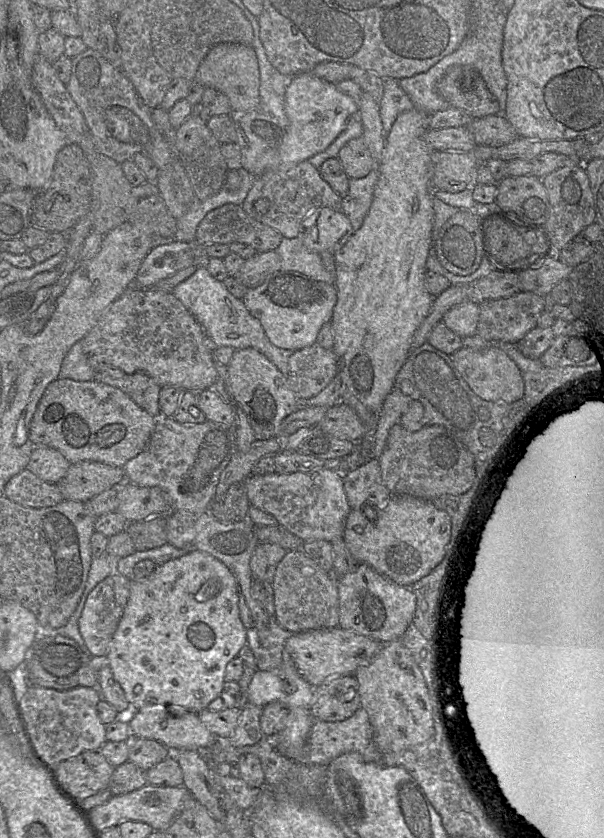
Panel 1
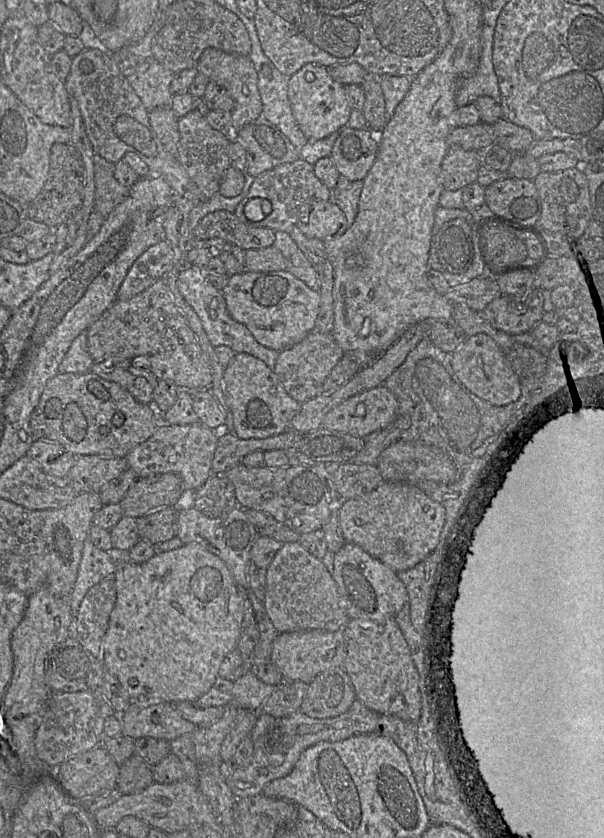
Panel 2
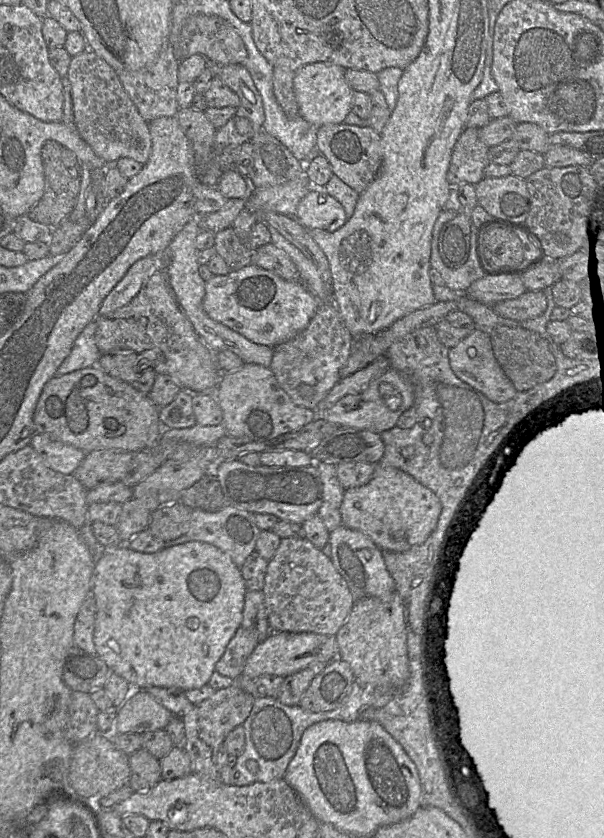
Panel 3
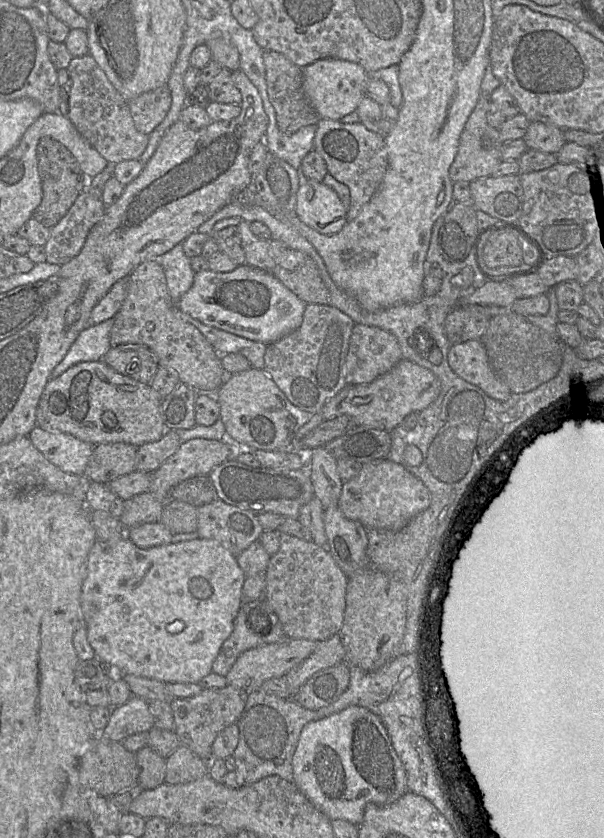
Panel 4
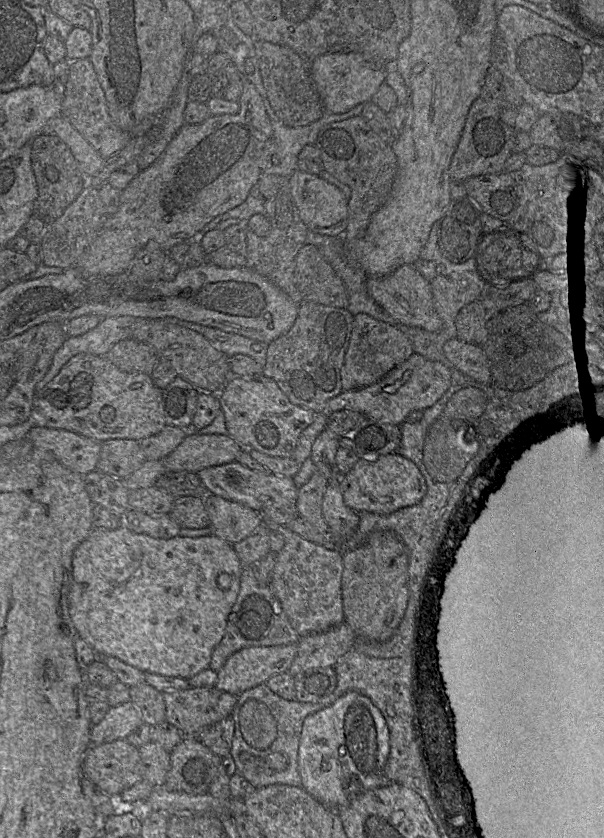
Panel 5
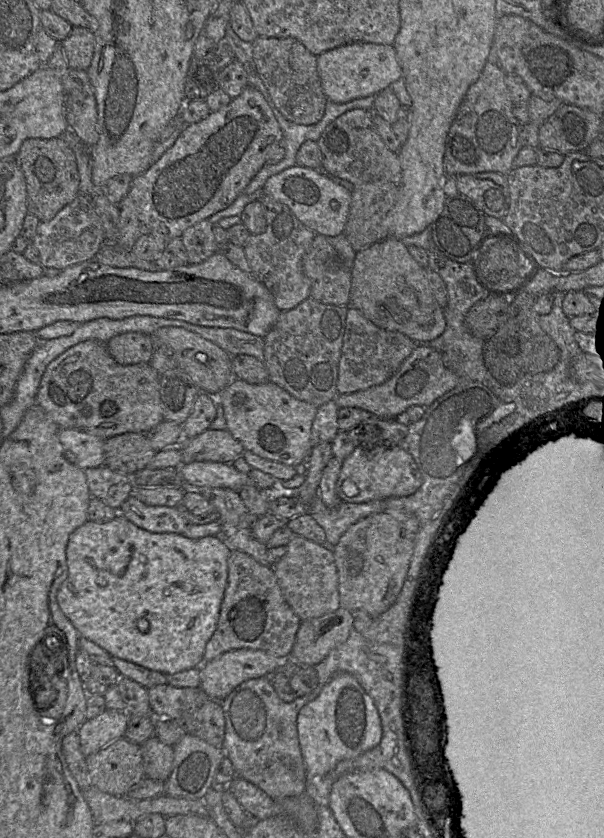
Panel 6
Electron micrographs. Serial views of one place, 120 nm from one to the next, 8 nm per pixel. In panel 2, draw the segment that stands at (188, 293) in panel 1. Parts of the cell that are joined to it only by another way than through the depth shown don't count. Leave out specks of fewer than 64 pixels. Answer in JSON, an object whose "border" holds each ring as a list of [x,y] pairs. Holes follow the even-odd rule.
{"border":[[[191,266],[181,271],[177,275],[176,287],[185,302],[197,314],[203,329],[214,348],[218,346],[227,346],[235,353],[250,354],[262,360],[271,370],[273,370],[279,352],[258,343],[244,324],[232,319],[227,311],[222,291],[213,287],[202,268]]]}

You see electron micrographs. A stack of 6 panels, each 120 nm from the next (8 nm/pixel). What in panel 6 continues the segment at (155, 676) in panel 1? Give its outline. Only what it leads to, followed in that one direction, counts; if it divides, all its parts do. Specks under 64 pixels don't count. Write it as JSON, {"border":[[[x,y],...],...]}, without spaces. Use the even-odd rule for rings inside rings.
{"border":[[[120,513],[108,521],[88,520],[76,528],[69,536],[66,547],[68,576],[59,587],[56,595],[57,602],[62,612],[78,631],[79,636],[94,642],[112,657],[117,657],[163,674],[175,674],[191,668],[197,668],[204,663],[205,646],[217,626],[221,603],[227,586],[227,561],[231,550],[232,548],[222,536],[206,536],[191,539],[183,534],[152,533],[139,528]]]}

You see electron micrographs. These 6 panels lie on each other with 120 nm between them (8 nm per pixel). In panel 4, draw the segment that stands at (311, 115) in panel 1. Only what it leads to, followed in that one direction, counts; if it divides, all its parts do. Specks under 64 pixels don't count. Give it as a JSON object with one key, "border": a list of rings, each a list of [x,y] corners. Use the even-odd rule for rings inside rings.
{"border":[[[324,58],[302,68],[303,90],[321,118],[340,120],[357,110],[361,99],[366,95],[369,74],[357,63]]]}

